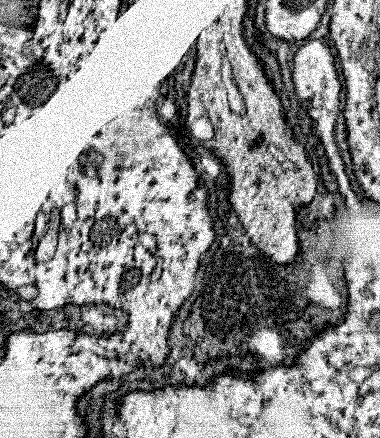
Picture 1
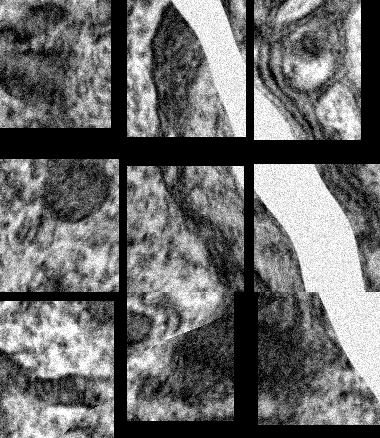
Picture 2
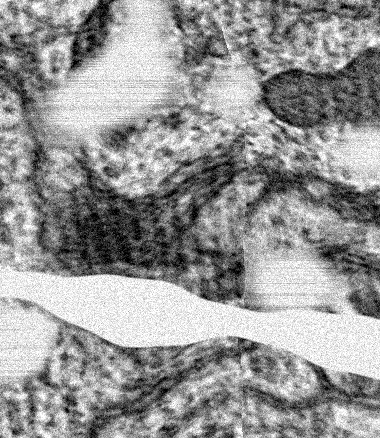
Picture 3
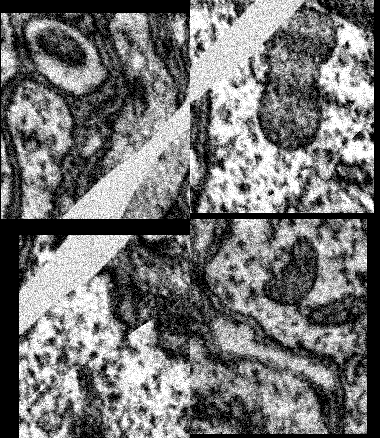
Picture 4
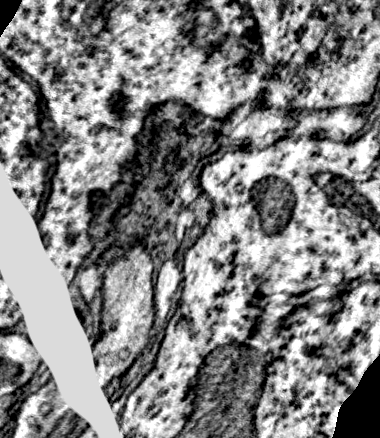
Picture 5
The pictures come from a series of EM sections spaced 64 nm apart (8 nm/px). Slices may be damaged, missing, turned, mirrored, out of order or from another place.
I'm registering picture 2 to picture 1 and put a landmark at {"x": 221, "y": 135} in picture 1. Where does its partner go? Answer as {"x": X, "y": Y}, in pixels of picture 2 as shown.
{"x": 215, "y": 203}

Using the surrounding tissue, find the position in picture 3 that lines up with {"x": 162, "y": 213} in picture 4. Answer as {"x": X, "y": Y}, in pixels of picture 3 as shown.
{"x": 229, "y": 182}

